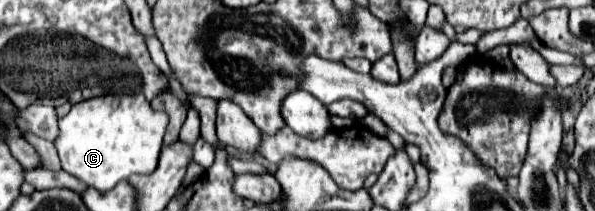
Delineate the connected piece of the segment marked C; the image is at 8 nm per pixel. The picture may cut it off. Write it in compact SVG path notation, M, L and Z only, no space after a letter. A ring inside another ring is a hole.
M105 95L103 99L73 105L71 111L59 119L55 147L63 171L97 191L109 191L131 175L151 175L155 171L165 127L167 115L153 111L143 95Z

